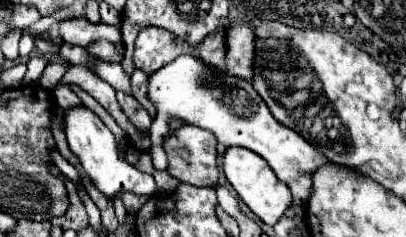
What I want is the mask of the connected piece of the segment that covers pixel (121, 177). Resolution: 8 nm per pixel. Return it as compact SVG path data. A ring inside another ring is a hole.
M84 104L72 106L64 112L64 130L66 138L70 144L70 150L78 156L82 162L84 170L92 178L92 182L98 186L100 192L104 192L108 198L114 198L118 192L136 192L136 194L154 194L156 192L156 182L152 174L140 172L138 168L126 164L116 150L116 140L114 134L104 126L104 122Z

